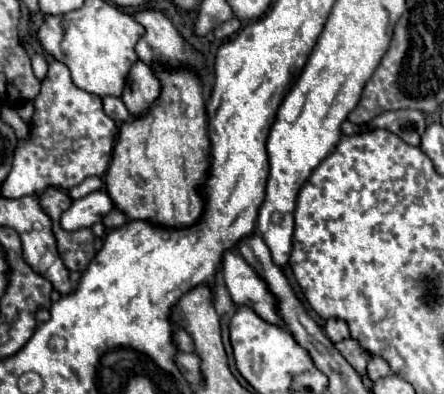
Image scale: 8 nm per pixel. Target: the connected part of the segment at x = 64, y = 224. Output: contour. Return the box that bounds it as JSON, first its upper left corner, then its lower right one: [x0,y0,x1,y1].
[61,190,113,232]

